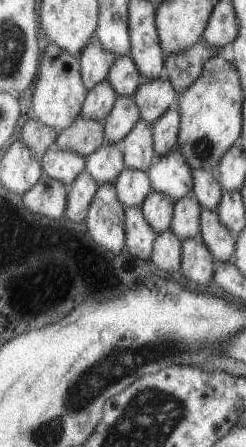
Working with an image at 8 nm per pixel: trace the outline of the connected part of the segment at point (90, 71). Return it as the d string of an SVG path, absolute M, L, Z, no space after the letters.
M93 35L78 53L80 59L80 78L86 91L96 83L105 80L116 55L107 51Z

